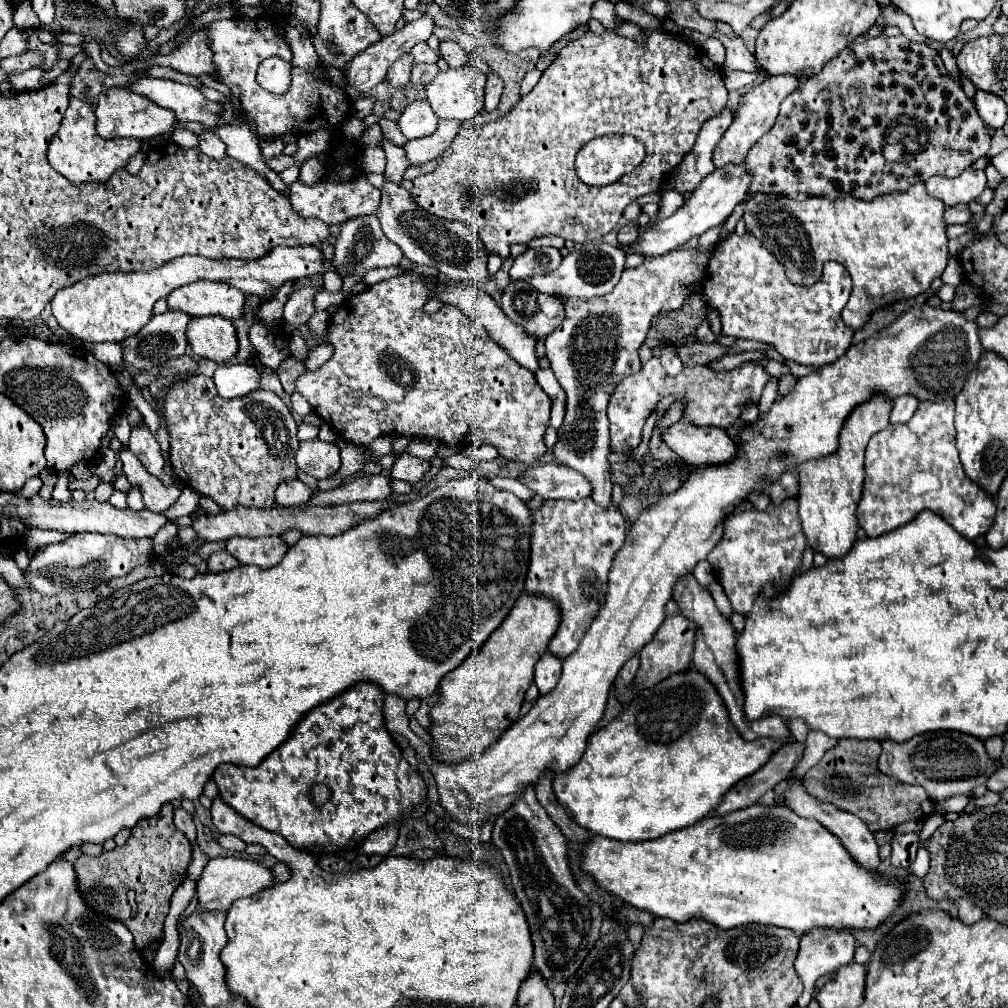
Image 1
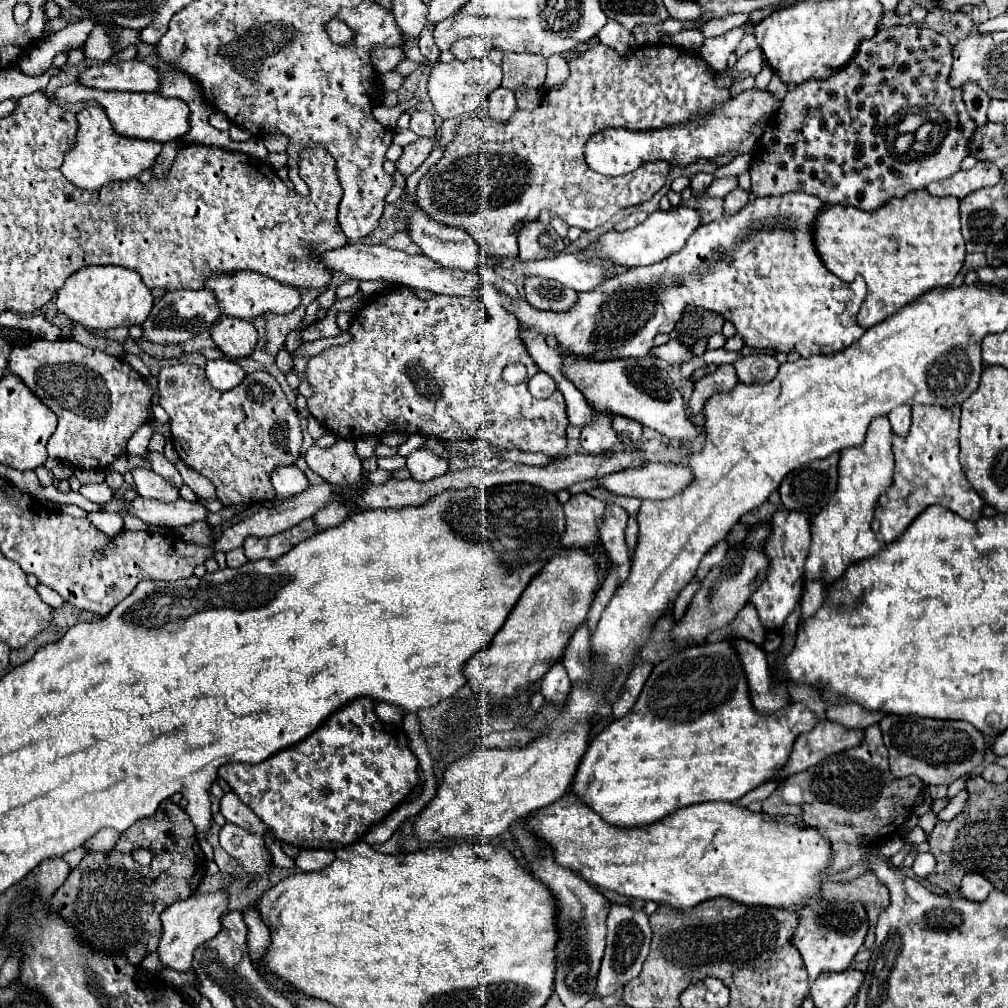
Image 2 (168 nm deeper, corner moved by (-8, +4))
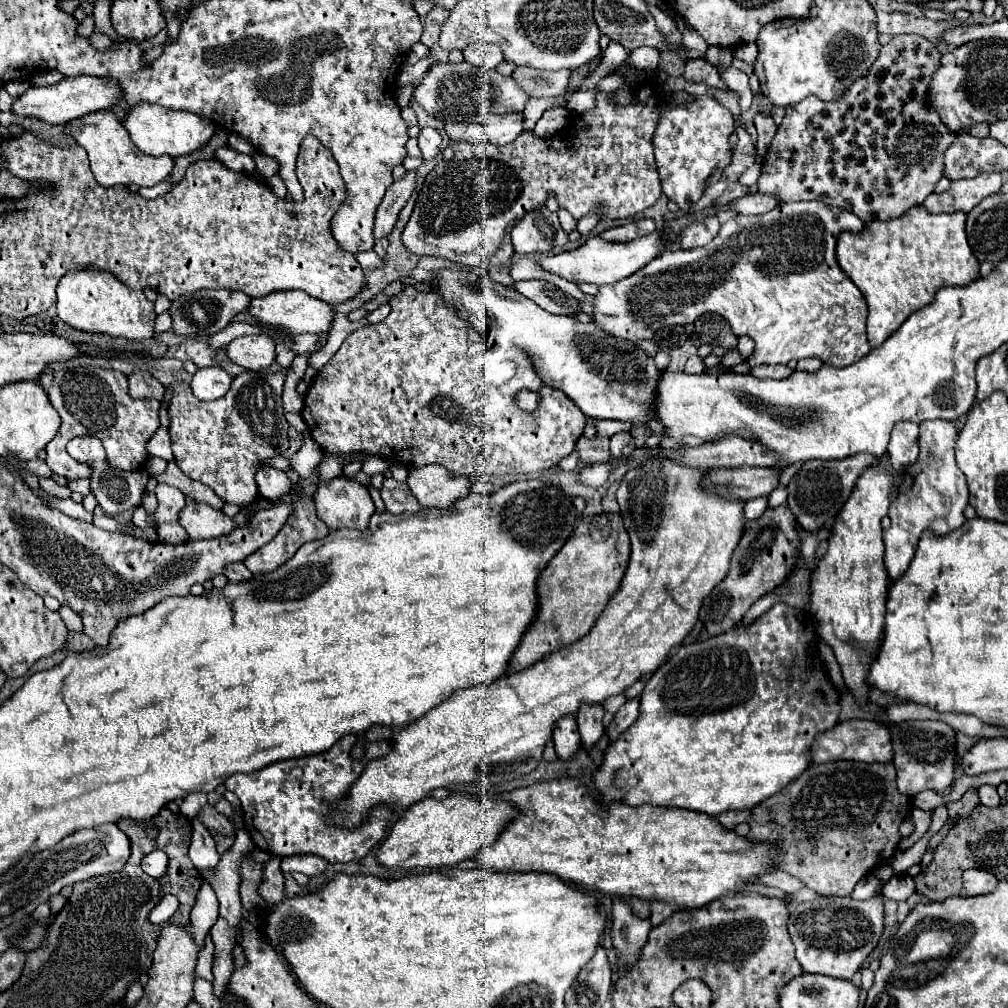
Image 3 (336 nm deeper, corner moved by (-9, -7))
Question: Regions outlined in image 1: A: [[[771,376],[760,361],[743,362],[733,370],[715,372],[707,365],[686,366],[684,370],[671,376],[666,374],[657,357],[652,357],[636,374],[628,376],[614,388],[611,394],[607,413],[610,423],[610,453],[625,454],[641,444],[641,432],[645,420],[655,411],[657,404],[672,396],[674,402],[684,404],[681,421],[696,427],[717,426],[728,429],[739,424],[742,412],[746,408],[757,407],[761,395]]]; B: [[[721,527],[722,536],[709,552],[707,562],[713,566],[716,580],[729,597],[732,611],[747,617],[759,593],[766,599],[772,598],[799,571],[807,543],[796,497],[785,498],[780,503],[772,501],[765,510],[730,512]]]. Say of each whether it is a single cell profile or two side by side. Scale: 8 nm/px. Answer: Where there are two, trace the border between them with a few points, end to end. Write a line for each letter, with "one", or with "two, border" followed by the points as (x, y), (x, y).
A: one
B: one

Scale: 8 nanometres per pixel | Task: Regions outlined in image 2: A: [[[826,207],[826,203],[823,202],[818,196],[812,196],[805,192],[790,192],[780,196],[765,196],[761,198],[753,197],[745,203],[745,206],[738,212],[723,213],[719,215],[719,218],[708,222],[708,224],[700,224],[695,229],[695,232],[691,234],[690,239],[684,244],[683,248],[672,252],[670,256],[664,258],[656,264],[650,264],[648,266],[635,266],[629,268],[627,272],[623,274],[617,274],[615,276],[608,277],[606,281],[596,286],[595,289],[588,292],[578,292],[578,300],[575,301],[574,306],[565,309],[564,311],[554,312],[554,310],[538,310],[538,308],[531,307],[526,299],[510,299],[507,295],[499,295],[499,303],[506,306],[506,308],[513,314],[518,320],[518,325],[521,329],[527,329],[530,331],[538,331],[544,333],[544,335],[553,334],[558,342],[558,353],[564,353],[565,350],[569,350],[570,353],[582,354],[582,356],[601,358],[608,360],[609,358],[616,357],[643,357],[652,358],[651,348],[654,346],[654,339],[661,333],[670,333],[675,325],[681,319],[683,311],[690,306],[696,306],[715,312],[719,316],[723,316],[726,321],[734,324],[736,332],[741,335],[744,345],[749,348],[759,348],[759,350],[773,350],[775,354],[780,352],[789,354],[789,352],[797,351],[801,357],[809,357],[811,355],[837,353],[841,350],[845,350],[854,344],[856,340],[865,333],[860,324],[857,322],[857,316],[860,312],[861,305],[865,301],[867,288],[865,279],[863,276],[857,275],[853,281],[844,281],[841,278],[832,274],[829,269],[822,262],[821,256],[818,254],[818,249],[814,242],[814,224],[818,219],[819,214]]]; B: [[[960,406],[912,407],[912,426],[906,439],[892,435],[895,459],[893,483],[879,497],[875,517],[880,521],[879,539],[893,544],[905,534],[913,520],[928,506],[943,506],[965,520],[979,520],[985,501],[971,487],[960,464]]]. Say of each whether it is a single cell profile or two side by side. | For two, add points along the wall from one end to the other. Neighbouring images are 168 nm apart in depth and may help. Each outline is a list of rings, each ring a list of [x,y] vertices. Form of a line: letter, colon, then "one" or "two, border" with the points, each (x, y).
A: one
B: one

